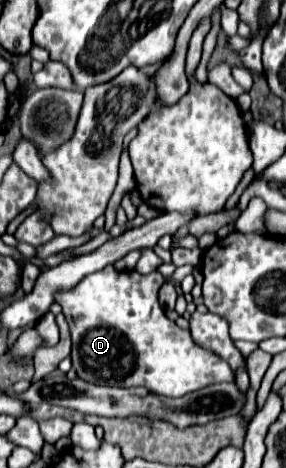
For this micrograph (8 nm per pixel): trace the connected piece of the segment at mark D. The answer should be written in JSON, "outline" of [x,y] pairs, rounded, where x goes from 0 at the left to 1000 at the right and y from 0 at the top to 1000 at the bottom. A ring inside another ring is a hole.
{"outline":[[[399,566],[322,583],[238,626],[210,626],[196,643],[238,682],[252,712],[252,784],[273,806],[322,823],[378,827],[510,827],[531,840],[573,848],[636,848],[741,814],[818,814],[811,784],[755,754],[685,737],[657,703],[629,703],[594,686],[552,647],[552,622],[573,609],[573,592],[552,579],[490,588],[483,579],[413,579]]]}

